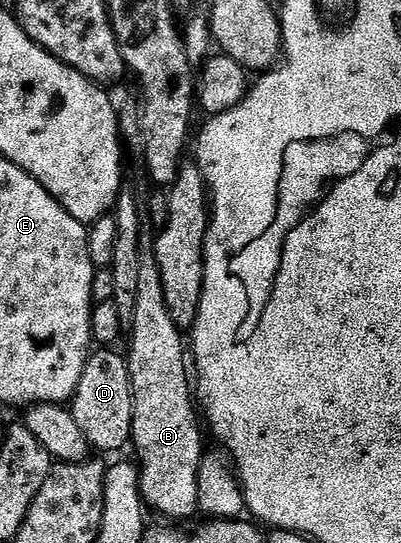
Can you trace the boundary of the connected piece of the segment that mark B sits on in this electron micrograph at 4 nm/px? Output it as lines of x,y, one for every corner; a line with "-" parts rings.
150,234
143,235
140,242
140,278
138,280
136,289
136,310
132,314
132,322
128,326
128,336
130,332
130,352
128,351
128,363
130,365
130,385
132,386
132,394
134,395
134,417
132,418
132,430
130,435
132,437
132,448
138,451
138,460
136,459
137,467
140,469
140,487
142,490
142,499
147,505
150,504
162,516
167,516
167,521
182,522
178,520
186,520
190,515
195,515
198,512
198,495
196,494
196,478
200,470
200,462
204,455
204,447
202,448
202,432
198,429
198,420
200,424
200,416
196,411
196,400
192,395
192,384
186,381
186,364
188,368
188,348
184,343
183,329
179,328
177,322
172,318
170,307
166,301
164,294
164,284
162,282
162,275
160,274
160,266
158,259
154,253
155,237

